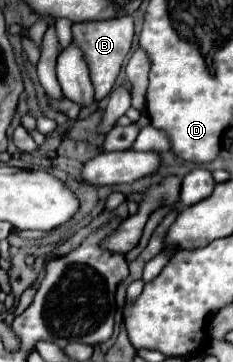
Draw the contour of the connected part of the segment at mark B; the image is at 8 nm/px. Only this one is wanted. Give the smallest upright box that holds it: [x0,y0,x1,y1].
[73,16,133,100]

